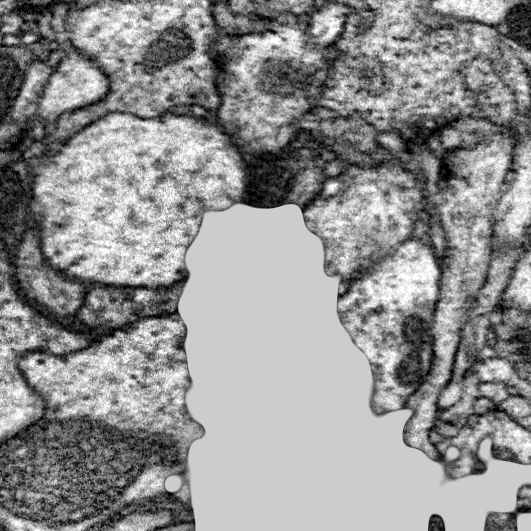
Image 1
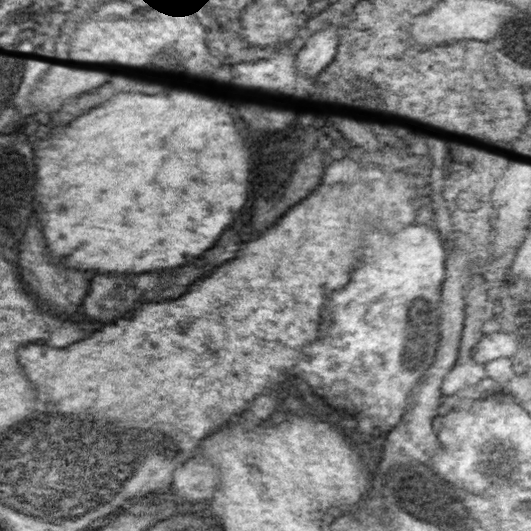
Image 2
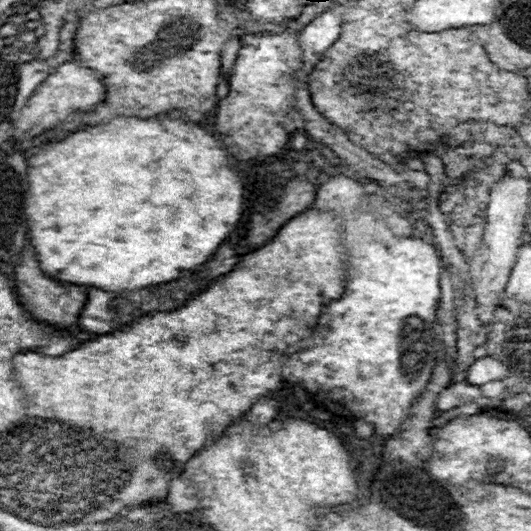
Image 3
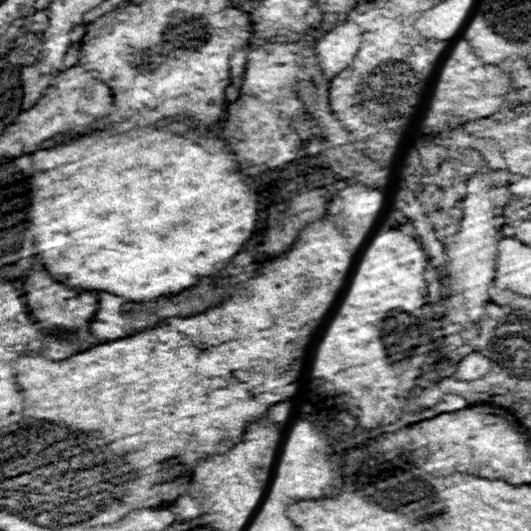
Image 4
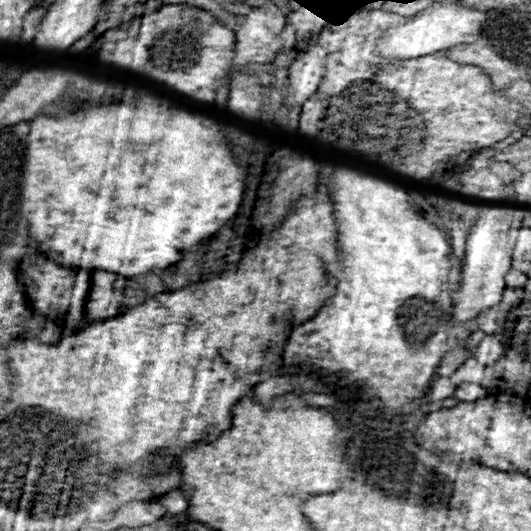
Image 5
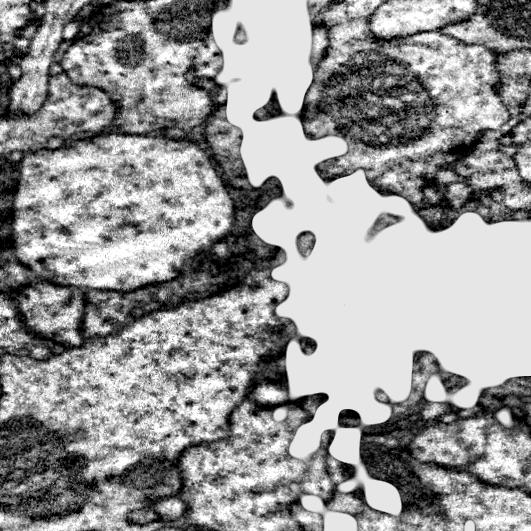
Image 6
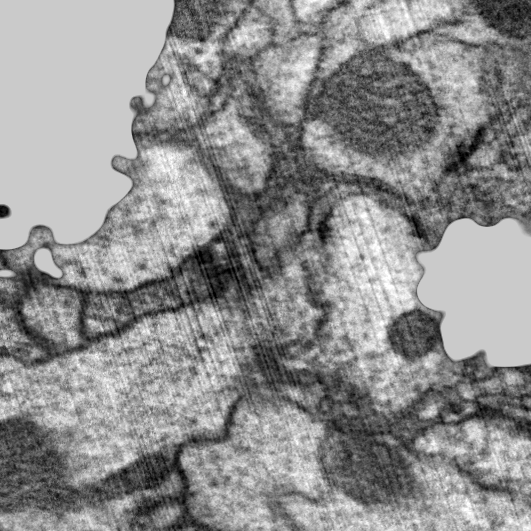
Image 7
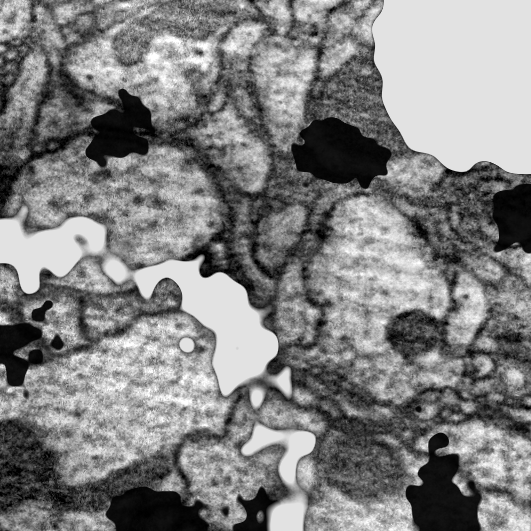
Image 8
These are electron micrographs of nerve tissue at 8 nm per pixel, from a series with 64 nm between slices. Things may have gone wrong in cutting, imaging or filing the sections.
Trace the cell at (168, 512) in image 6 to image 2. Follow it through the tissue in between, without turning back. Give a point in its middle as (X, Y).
(196, 480)

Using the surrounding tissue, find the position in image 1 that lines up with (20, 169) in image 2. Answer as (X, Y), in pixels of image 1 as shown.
(15, 187)

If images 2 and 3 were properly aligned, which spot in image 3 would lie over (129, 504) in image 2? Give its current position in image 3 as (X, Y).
(127, 511)

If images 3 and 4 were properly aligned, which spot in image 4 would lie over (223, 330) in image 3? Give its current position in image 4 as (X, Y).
(244, 338)

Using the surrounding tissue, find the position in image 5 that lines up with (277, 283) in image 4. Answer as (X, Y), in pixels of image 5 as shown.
(262, 256)

